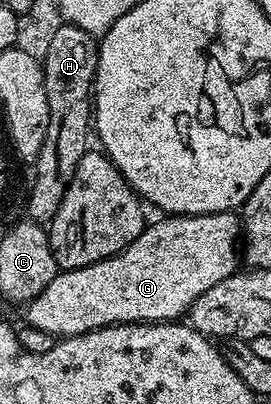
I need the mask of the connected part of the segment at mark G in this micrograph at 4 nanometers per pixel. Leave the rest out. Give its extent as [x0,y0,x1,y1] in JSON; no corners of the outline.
[26,211,241,337]

